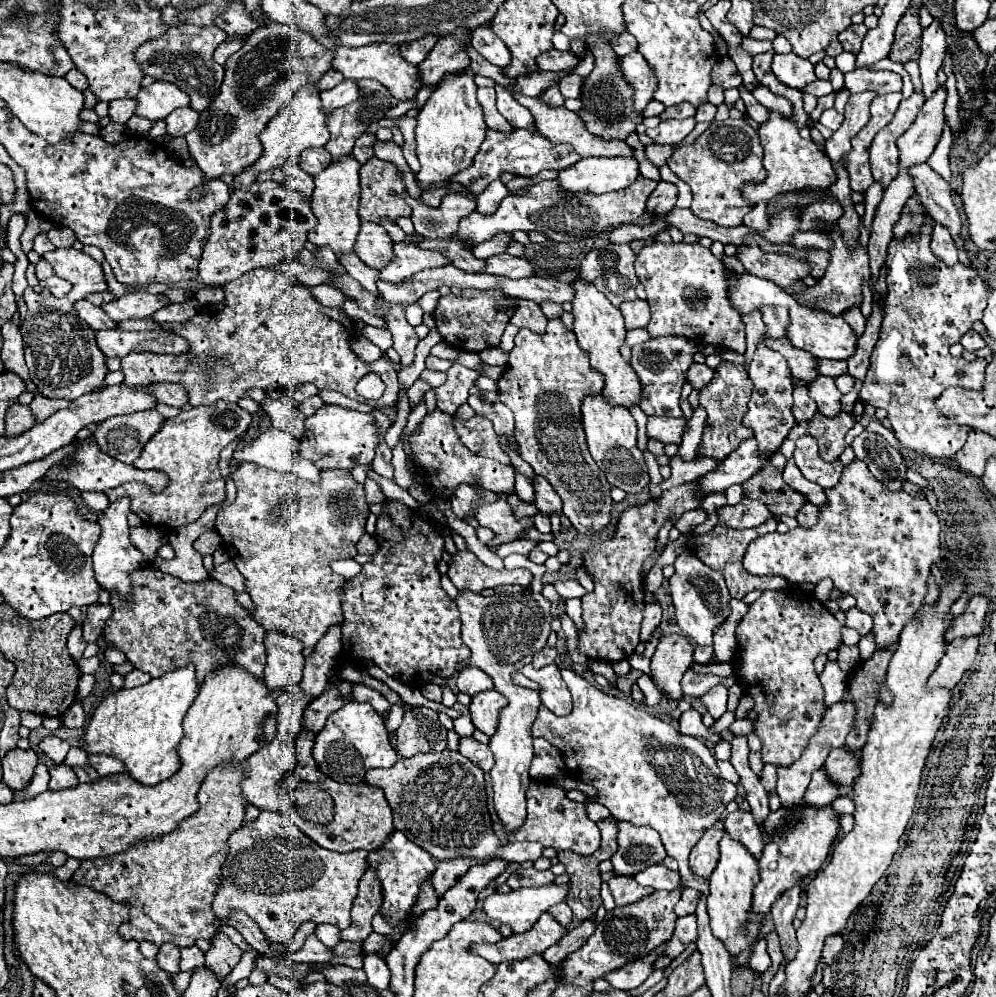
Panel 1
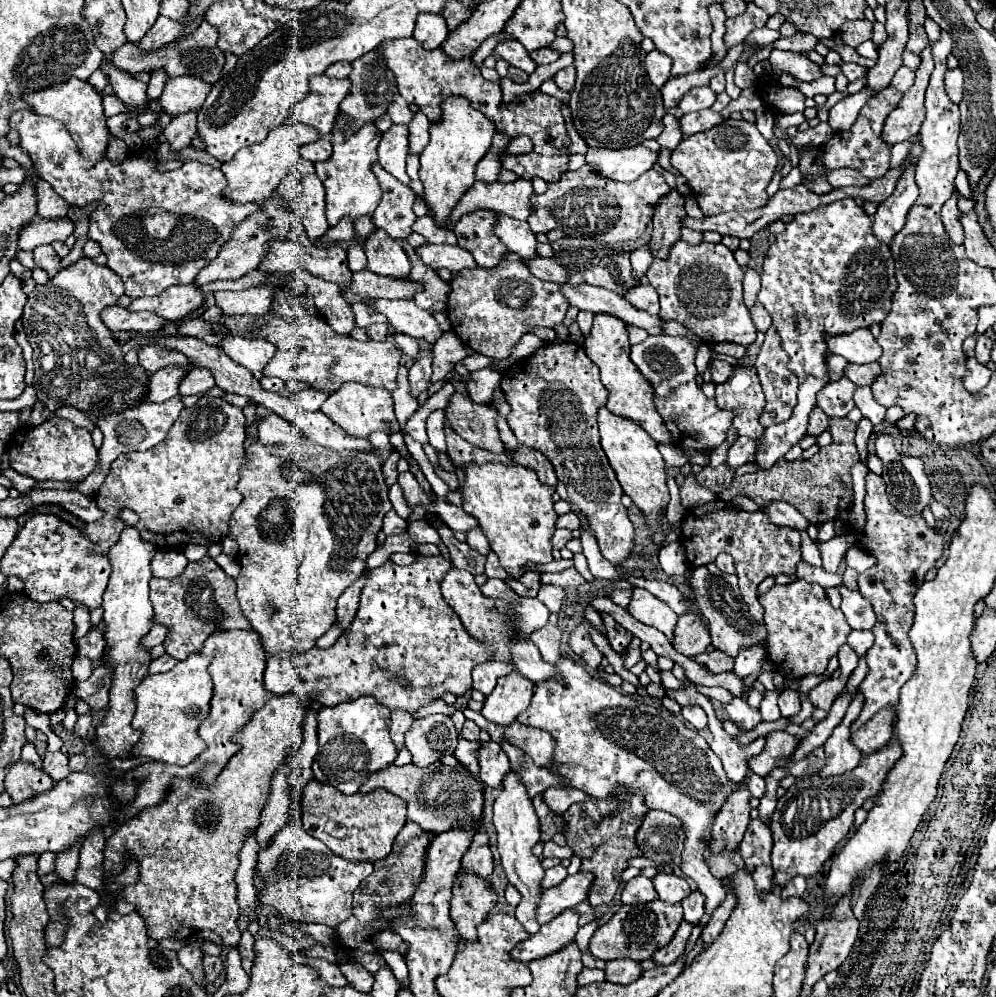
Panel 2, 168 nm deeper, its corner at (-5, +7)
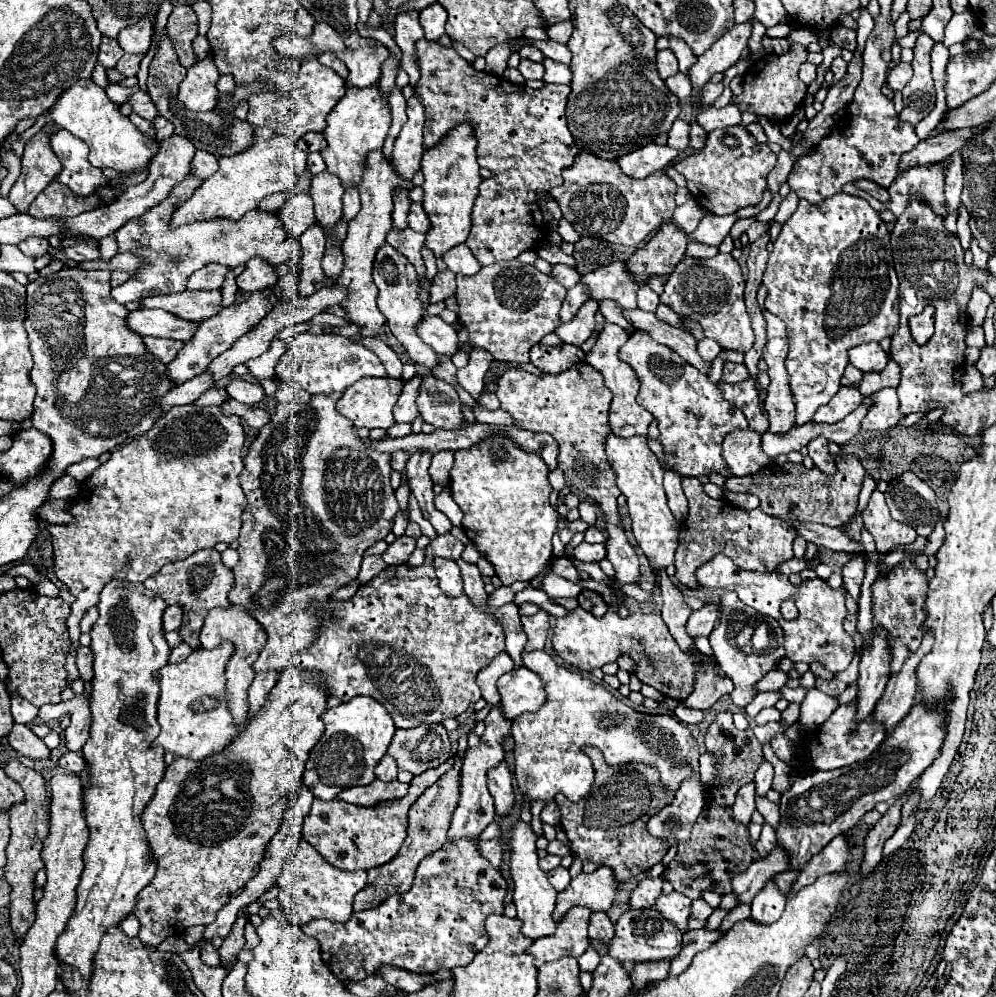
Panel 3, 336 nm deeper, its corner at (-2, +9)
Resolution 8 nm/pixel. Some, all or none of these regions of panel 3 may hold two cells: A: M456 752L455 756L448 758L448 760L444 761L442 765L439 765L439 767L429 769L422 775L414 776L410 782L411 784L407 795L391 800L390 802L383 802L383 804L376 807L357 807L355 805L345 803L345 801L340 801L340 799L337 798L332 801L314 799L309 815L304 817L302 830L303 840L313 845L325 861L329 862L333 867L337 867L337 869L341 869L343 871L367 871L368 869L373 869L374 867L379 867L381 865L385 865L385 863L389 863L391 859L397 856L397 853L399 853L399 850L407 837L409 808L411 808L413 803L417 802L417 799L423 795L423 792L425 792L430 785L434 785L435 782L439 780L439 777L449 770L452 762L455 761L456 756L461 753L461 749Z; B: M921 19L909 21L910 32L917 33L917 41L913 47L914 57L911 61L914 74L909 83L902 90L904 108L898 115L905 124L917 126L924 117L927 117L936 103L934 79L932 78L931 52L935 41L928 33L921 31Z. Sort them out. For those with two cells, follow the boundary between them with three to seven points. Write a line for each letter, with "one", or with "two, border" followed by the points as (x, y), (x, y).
A: one
B: one

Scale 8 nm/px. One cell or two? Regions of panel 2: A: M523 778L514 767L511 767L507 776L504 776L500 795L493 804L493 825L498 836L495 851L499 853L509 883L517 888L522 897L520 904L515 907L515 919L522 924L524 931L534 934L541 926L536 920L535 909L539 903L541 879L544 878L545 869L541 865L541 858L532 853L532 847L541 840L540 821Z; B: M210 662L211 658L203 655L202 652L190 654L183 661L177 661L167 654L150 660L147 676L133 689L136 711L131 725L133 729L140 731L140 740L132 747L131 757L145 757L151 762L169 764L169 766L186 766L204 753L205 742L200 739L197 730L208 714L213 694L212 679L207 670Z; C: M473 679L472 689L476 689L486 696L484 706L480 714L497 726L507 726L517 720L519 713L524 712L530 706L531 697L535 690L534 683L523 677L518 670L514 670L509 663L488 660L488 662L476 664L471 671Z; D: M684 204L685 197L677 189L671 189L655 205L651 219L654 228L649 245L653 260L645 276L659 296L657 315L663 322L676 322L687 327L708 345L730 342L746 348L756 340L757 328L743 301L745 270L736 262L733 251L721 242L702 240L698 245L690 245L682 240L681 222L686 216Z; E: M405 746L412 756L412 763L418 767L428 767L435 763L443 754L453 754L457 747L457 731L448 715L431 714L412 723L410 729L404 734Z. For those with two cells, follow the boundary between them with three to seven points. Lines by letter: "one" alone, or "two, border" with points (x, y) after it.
A: one
B: two, border (178, 662), (164, 672), (147, 674)
C: two, border (514, 670), (501, 676), (487, 696)
D: two, border (680, 238), (670, 247), (665, 257), (653, 258)
E: one

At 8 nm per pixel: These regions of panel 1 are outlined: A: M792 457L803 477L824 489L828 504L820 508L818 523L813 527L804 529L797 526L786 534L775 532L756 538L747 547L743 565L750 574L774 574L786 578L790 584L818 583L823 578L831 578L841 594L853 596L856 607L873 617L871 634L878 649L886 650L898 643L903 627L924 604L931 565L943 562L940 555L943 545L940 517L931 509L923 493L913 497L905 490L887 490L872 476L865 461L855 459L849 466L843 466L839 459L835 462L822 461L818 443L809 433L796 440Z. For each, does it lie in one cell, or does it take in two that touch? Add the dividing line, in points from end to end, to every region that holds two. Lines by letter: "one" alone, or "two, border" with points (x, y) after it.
A: two, border (844, 466), (839, 481), (832, 487), (824, 490)

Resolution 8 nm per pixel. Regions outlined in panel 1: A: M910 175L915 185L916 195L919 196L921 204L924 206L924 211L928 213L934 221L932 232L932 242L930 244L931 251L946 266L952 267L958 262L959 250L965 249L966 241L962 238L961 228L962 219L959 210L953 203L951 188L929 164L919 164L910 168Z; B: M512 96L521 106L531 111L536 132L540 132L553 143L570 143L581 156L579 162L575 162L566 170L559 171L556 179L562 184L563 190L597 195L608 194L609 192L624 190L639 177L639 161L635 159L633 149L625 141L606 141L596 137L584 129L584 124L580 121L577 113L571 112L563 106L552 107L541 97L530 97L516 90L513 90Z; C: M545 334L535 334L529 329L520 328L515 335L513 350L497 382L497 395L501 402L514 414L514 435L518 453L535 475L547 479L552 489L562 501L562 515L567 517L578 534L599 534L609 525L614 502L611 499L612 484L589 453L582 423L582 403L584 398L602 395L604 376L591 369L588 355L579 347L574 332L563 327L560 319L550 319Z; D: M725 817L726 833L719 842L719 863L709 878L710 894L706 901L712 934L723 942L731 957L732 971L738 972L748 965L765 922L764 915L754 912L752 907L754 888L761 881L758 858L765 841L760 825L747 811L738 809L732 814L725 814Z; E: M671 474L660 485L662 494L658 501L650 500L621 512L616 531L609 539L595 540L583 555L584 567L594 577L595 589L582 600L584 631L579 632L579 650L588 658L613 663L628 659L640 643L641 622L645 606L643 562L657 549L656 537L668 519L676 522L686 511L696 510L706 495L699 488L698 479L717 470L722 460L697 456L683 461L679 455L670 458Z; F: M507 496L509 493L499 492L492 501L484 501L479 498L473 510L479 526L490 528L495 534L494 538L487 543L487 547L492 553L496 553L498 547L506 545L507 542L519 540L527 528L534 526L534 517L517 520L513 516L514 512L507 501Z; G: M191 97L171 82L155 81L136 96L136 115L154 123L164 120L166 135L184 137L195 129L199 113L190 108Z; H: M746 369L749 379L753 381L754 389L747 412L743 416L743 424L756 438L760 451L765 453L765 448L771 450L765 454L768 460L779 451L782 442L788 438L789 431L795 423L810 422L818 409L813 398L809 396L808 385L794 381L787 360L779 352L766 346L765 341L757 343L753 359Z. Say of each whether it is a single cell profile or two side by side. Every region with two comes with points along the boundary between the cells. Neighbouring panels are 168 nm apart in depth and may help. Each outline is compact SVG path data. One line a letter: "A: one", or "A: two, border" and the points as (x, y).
A: two, border (934, 223), (942, 223), (948, 229), (950, 236), (959, 249)
B: two, border (633, 156), (589, 155), (581, 157)
C: one
D: two, border (725, 833), (738, 841), (757, 859)
E: two, border (697, 481), (685, 481), (682, 484), (673, 485), (662, 491)
F: one
G: two, border (189, 107), (183, 106), (173, 110), (164, 120)
H: two, border (796, 383), (793, 386), (793, 402), (791, 406), (792, 415), (796, 421)

